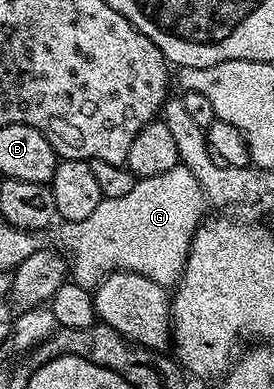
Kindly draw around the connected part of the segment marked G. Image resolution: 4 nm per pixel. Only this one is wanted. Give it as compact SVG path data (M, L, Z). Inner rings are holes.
M179 163L170 173L140 178L128 195L122 195L119 199L103 199L99 207L95 207L95 211L87 215L87 219L64 222L57 233L56 244L67 258L71 280L84 289L92 291L108 273L121 271L138 273L155 283L173 287L180 282L185 272L189 248L195 231L203 220L201 212L204 209L207 209L205 192L199 187L189 168Z

